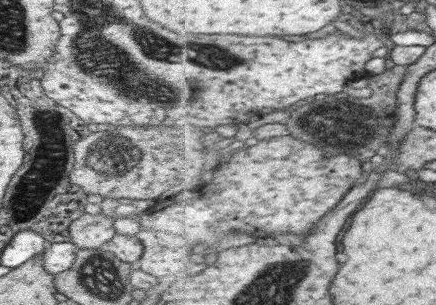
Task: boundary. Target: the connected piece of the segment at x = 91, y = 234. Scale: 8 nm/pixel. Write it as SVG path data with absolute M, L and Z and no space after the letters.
M101 212L94 215L82 213L68 227L69 241L78 250L104 247L105 243L115 234L112 226L114 218L105 216Z

